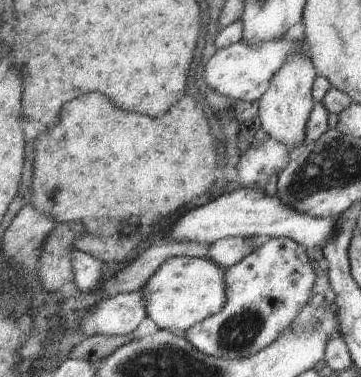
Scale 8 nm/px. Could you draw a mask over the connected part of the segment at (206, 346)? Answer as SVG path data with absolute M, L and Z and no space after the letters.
M262 237L261 244L239 264L226 270L226 306L221 312L198 322L185 332L185 337L201 352L220 359L246 359L269 347L278 336L288 332L291 324L303 312L307 298L311 296L315 276L309 268L309 260L294 240L287 237Z

